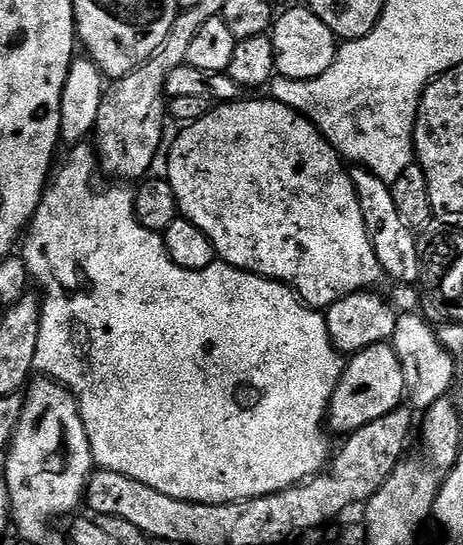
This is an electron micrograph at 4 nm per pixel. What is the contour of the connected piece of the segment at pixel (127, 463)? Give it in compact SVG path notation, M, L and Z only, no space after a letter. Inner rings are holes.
M81 142L68 151L71 152L67 160L54 168L39 208L27 224L21 254L27 262L34 286L40 287L43 304L35 371L63 384L78 401L92 460L102 470L125 473L125 477L133 477L133 481L141 481L141 485L149 485L149 489L157 489L157 493L190 503L236 503L242 499L265 497L320 474L328 466L333 451L333 447L327 444L329 431L325 424L331 398L345 366L344 356L331 344L326 314L308 307L284 283L230 267L222 261L213 262L200 271L190 271L177 265L169 257L162 234L145 229L145 225L137 221L134 190L127 185L111 185L115 187L103 187L98 191L95 188L97 156L94 150L86 142Z

